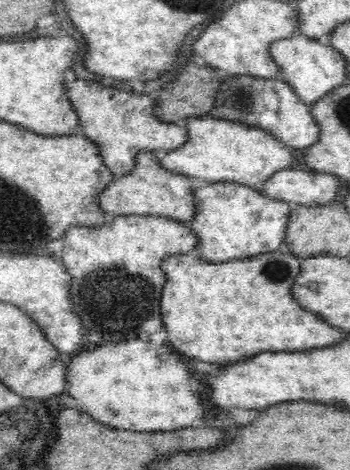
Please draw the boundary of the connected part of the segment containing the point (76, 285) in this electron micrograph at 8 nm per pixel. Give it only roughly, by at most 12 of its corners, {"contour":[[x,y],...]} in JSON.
{"contour":[[189,224],[71,225],[63,266],[87,342],[164,330],[167,256]]}

